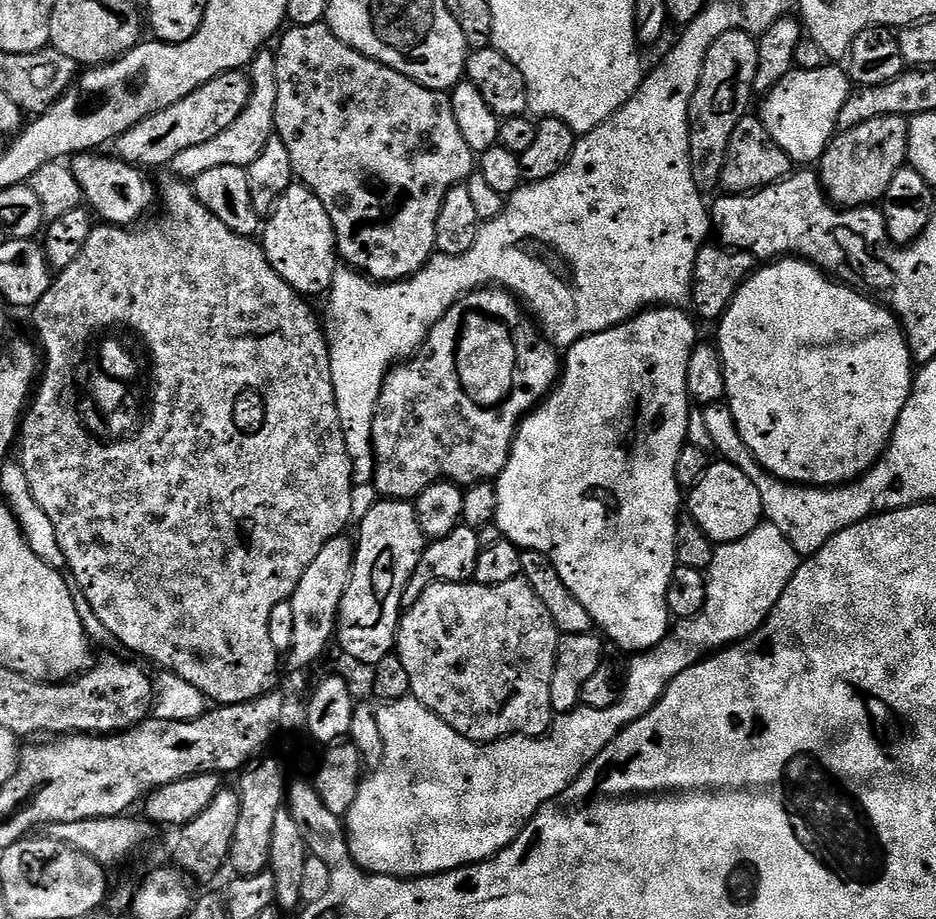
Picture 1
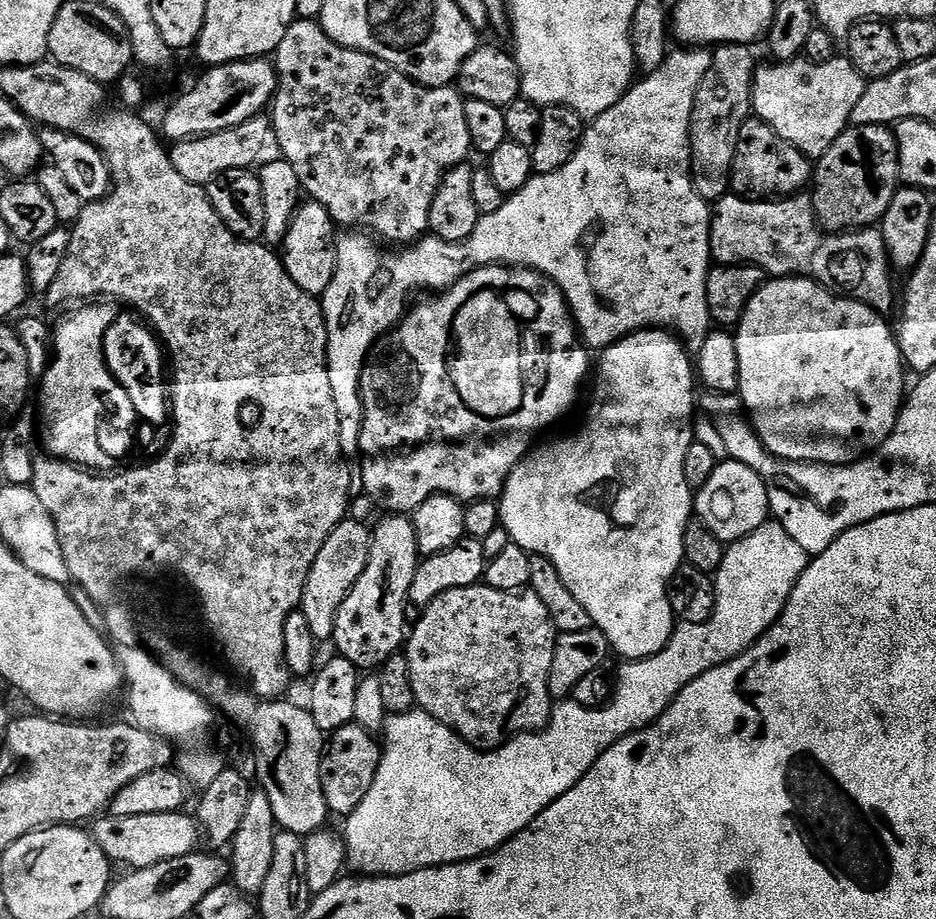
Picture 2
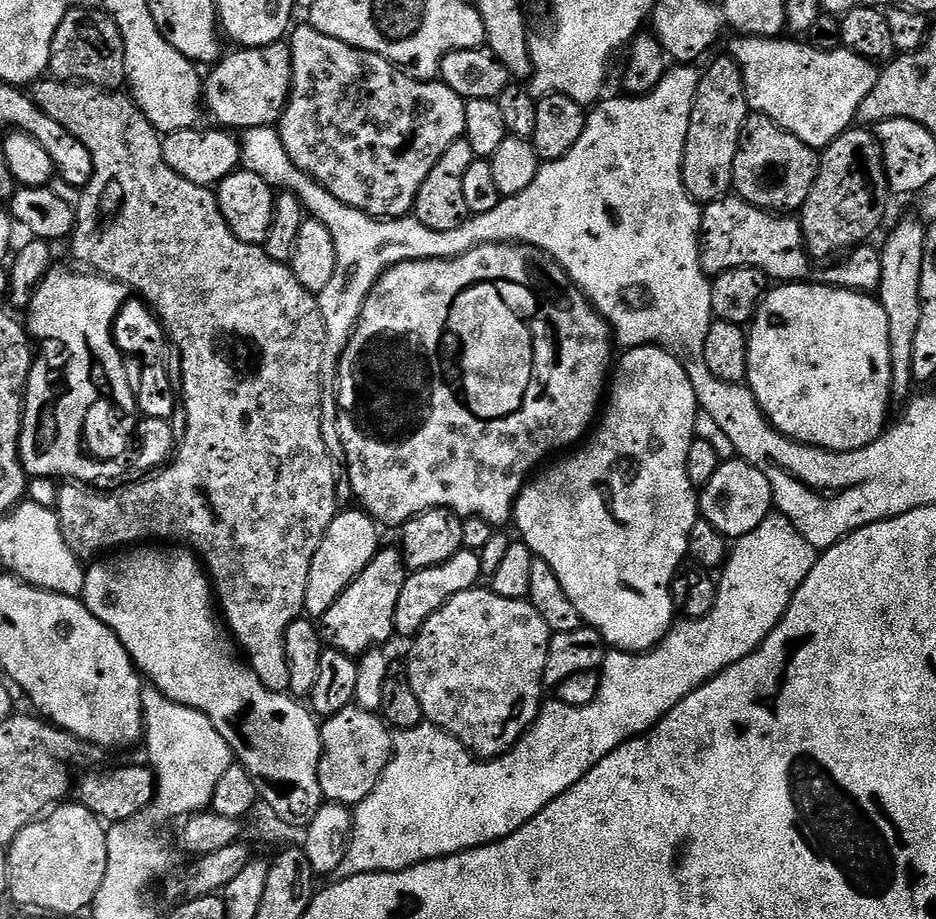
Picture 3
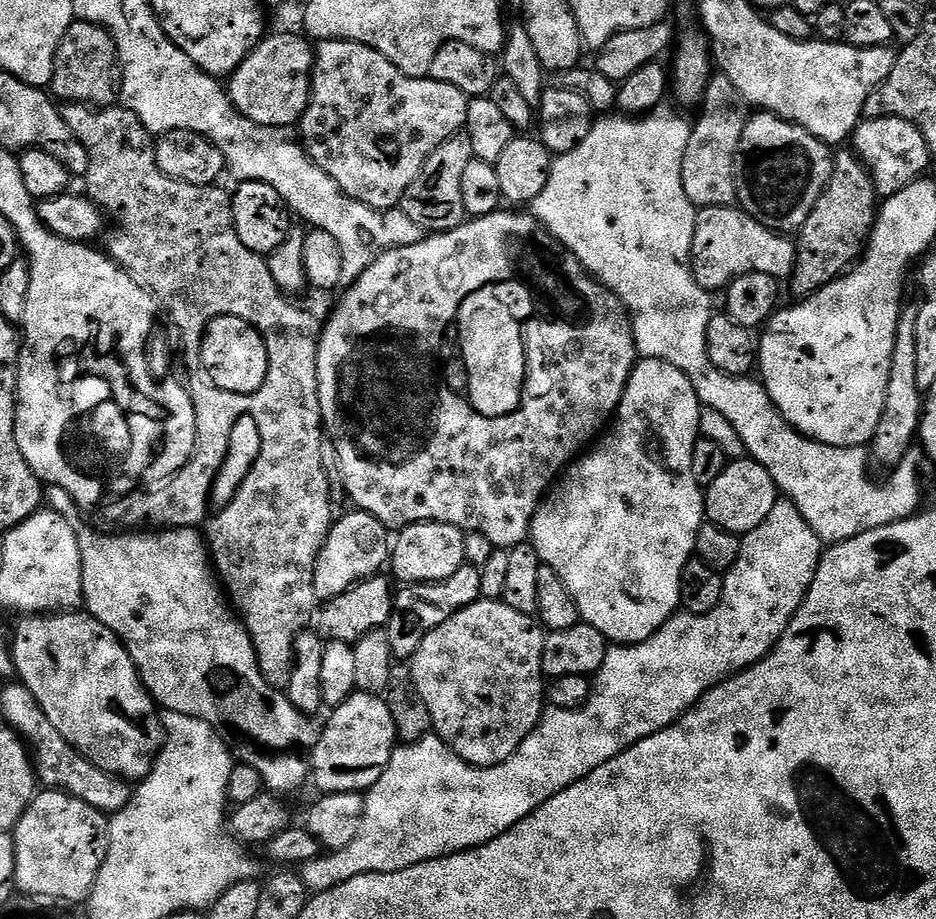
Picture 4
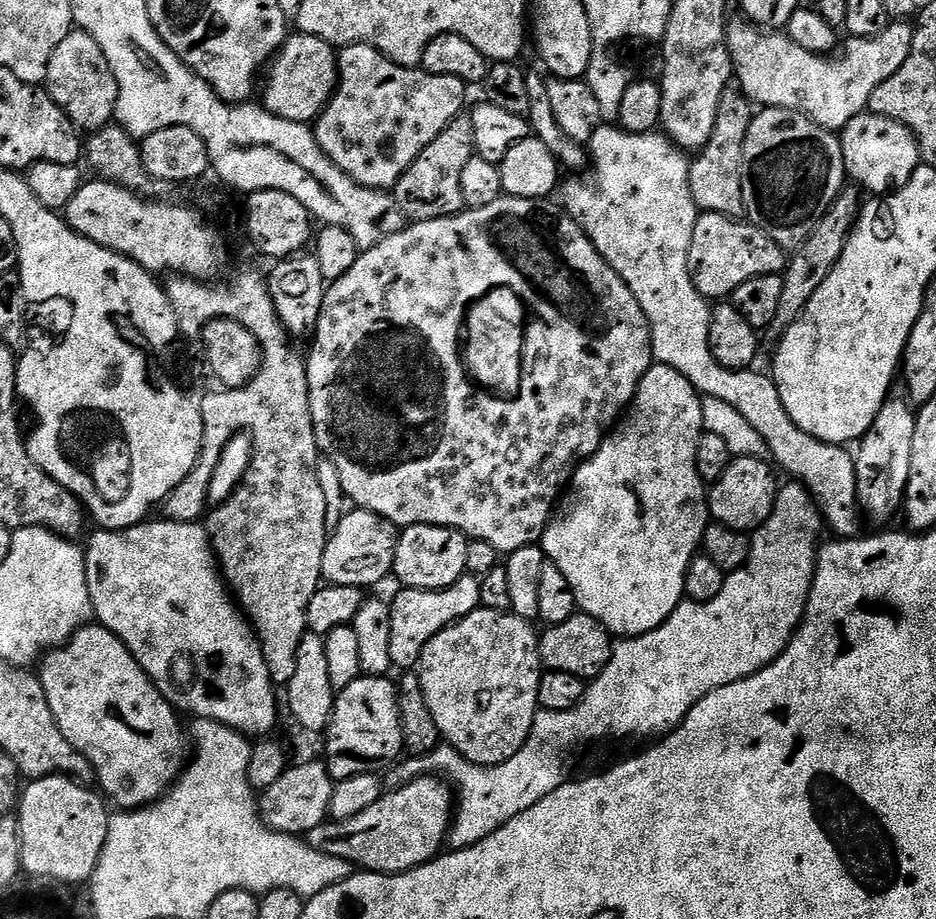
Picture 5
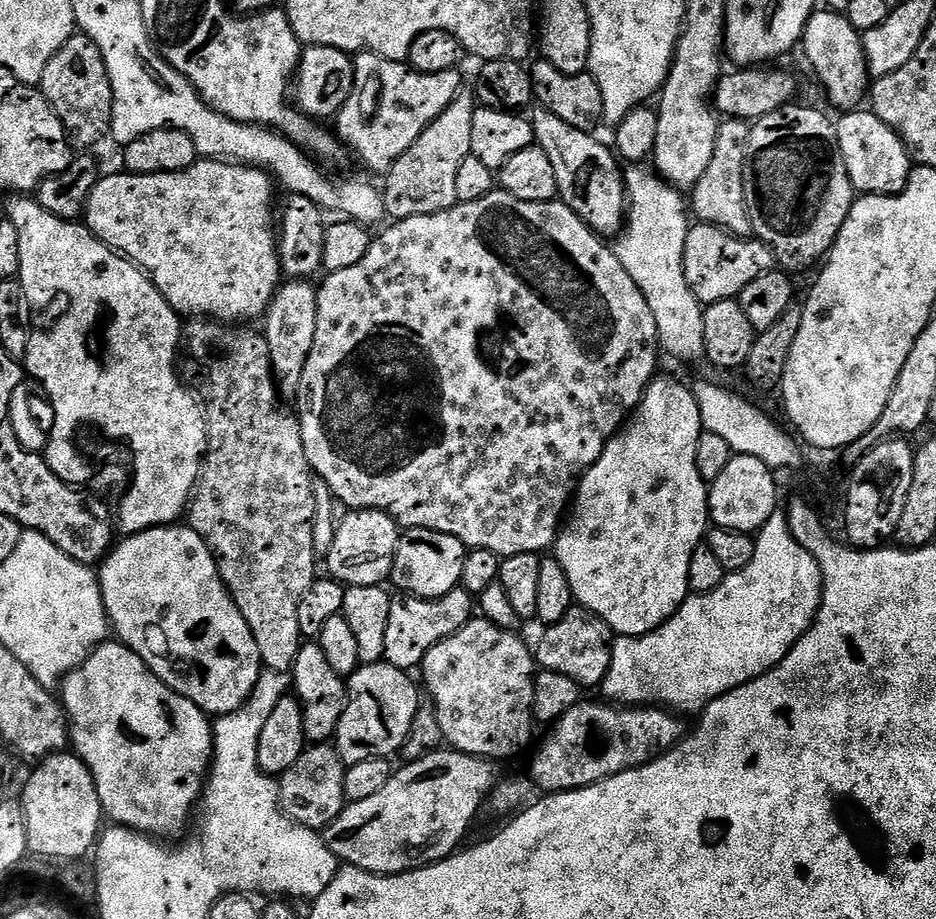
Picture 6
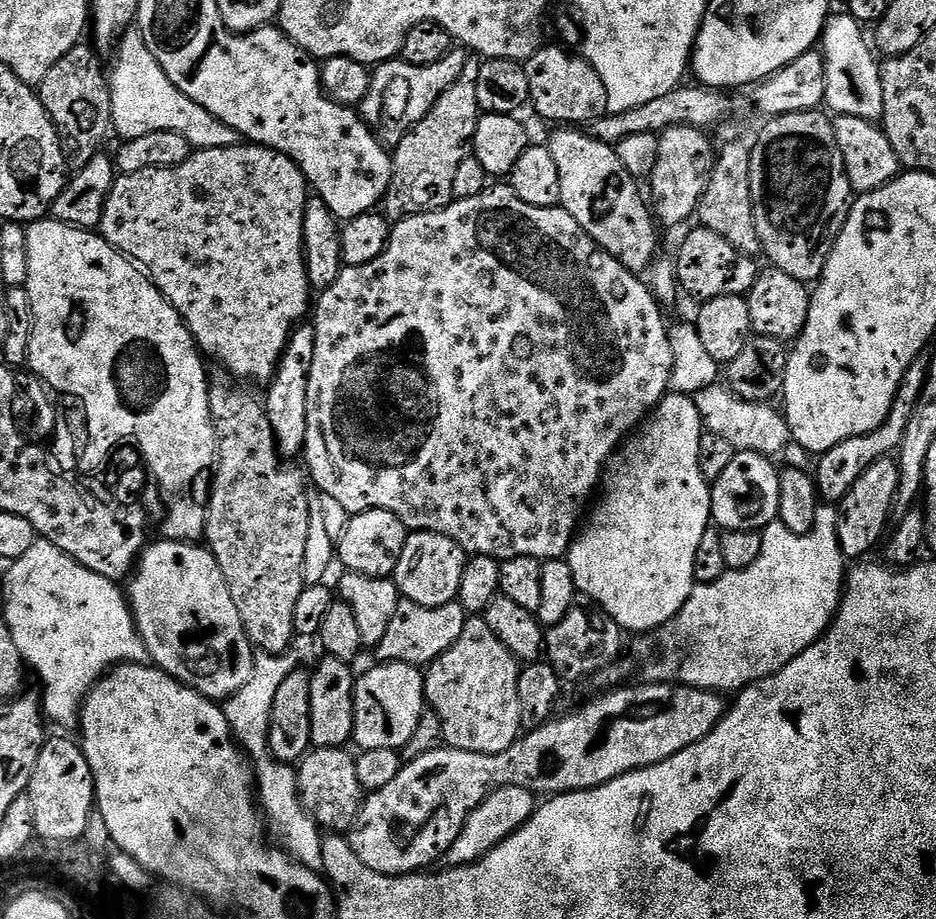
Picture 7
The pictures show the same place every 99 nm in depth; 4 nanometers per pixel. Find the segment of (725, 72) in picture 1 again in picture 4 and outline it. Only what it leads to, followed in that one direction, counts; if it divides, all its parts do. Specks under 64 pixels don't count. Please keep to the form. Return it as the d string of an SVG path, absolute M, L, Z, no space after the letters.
M716 74L706 86L699 112L700 121L692 124L690 142L682 158L682 190L686 190L686 198L698 210L710 206L731 208L737 203L734 158L738 154L738 142L742 142L742 130L746 130L750 108L742 94L738 94L734 82Z

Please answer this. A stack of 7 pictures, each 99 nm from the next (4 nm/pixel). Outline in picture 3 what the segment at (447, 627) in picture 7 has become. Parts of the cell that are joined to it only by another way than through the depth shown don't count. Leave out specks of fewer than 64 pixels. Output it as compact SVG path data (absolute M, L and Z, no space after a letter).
M465 547L461 548L458 554L454 554L454 558L444 562L442 566L432 566L430 570L409 572L408 577L404 579L402 594L398 594L398 607L394 610L395 635L414 638L420 633L426 621L434 614L438 614L438 610L442 610L442 606L446 606L446 602L450 602L450 598L477 587L481 580L480 554Z

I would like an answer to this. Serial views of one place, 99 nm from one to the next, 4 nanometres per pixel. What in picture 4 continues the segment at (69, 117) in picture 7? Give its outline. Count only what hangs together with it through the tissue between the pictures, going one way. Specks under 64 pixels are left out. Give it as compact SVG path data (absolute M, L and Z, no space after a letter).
M77 19L56 51L50 92L57 101L110 108L120 100L122 77L114 38L100 24Z

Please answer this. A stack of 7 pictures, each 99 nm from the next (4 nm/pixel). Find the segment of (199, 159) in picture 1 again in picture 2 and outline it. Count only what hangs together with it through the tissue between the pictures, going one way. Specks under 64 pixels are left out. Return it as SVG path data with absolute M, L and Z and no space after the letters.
M261 114L242 122L242 126L209 132L206 136L197 136L190 140L181 140L173 143L170 148L172 165L186 182L194 182L207 186L214 178L226 174L230 170L252 168L255 160L264 152L264 147L270 144L270 120L267 115Z

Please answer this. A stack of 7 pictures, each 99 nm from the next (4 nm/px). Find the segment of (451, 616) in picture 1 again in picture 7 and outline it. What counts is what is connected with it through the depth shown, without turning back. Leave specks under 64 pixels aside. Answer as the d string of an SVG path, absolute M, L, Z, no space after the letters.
M470 618L466 622L466 626L462 630L462 635L458 637L458 642L454 642L454 646L450 646L450 650L446 650L446 654L438 657L433 664L427 665L424 672L424 699L427 707L431 711L438 714L438 718L442 722L442 730L444 731L443 743L450 748L458 750L470 750L474 754L502 754L502 750L510 750L510 746L514 746L514 742L519 740L522 735L522 710L518 710L518 680L520 678L521 661L516 659L514 654L510 654L510 650L506 650L506 646L502 646L502 642L498 642L498 634L494 634L494 630L490 630L490 626L486 626L486 622L482 618Z

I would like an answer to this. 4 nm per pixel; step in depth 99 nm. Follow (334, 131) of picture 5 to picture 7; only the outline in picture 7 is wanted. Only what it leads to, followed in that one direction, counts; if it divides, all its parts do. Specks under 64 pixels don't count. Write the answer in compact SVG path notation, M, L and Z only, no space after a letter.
M460 46L453 47L438 62L428 66L414 66L399 58L385 60L375 65L368 82L368 92L358 111L381 144L394 150L405 134L418 126L426 114L430 114L434 102L438 102L438 98L442 98L442 94L446 94L458 78L462 78L462 70L469 62L469 53Z

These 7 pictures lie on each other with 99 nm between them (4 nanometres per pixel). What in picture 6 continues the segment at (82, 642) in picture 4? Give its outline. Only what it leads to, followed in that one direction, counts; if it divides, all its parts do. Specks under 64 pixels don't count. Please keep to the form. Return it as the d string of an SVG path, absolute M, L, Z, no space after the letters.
M105 642L95 648L69 676L64 677L62 681L63 688L62 707L68 717L70 744L74 749L75 755L79 756L81 762L92 772L94 786L98 790L98 798L104 808L105 817L113 825L122 828L132 828L135 832L144 833L145 836L153 838L168 838L164 836L183 837L189 831L188 815L191 814L192 807L195 804L197 807L201 803L204 786L212 766L212 757L214 755L214 743L212 741L213 721L210 719L209 713L202 711L198 706L194 706L194 702L190 702L190 698L170 690L170 686L162 683L148 669L146 662L142 662L142 658L138 654L134 654L134 650L130 650L125 644L119 642Z

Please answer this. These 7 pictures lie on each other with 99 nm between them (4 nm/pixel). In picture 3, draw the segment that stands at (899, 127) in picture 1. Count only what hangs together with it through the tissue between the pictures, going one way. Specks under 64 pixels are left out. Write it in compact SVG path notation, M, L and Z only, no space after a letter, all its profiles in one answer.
M853 126L834 138L834 142L819 153L819 158L820 166L816 169L810 194L798 213L804 246L809 257L816 262L871 241L868 239L879 230L884 220L890 197L884 159L875 131Z

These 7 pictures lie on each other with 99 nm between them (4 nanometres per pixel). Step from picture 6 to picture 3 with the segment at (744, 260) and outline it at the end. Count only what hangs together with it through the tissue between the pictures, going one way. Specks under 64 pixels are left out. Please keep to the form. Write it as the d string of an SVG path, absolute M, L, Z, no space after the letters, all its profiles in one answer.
M735 194L703 205L700 214L700 265L709 278L735 268L757 268L776 282L807 281L808 271L814 267L804 246L799 219L764 212Z

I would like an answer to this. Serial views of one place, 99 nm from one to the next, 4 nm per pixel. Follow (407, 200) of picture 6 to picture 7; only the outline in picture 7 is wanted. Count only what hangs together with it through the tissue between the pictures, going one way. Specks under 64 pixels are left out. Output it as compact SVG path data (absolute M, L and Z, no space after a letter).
M469 62L462 70L462 78L458 78L458 82L454 82L454 86L450 86L450 90L446 90L446 94L438 98L438 102L434 102L430 114L426 114L426 118L422 118L418 126L414 126L405 134L402 142L398 142L398 146L391 153L392 177L388 192L382 201L383 215L387 216L389 221L395 222L418 214L436 212L439 208L445 208L447 204L452 203L454 174L462 163L462 158L466 158L472 151L474 130L482 115L478 106L479 69L479 63Z

